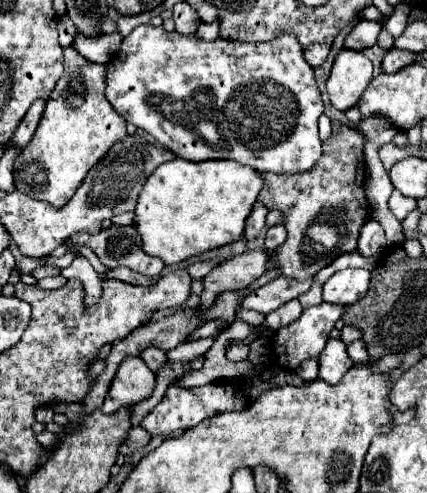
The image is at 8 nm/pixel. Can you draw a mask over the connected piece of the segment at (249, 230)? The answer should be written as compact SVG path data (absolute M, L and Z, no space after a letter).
M257 202L257 204L253 206L253 210L251 210L249 218L247 218L247 226L245 226L245 238L247 238L247 240L253 240L253 238L263 230L267 212L269 212L269 210L267 210L261 202Z

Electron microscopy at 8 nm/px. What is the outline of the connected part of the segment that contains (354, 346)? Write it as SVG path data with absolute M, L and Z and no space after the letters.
M355 340L347 346L347 352L349 356L353 358L355 364L367 364L369 362L369 354L367 354L367 348L365 348L365 342L363 340Z

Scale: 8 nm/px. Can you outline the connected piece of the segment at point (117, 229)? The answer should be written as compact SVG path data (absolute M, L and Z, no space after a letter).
M111 226L109 230L101 230L99 234L73 234L65 240L69 252L75 252L79 246L91 248L103 266L109 270L117 266L127 266L133 272L141 272L147 276L157 276L163 270L163 262L159 258L147 256L141 250L141 238L135 226Z

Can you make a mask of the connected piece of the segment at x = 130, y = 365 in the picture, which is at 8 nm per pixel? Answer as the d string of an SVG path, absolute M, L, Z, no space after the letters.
M139 356L127 358L119 366L101 410L105 414L111 414L123 406L135 406L141 400L149 398L151 394L153 394L153 372Z

